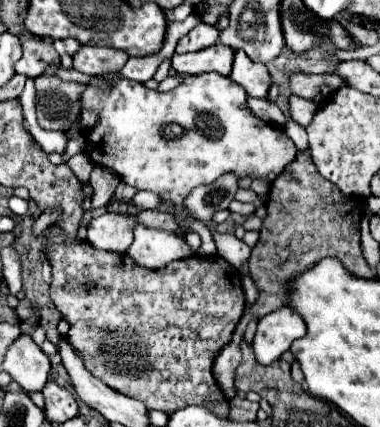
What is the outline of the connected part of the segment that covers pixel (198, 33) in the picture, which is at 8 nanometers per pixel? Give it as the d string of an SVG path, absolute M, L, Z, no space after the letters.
M198 23L188 35L184 35L178 45L176 45L176 53L192 53L192 51L200 51L206 49L210 45L218 43L218 29L206 23Z

